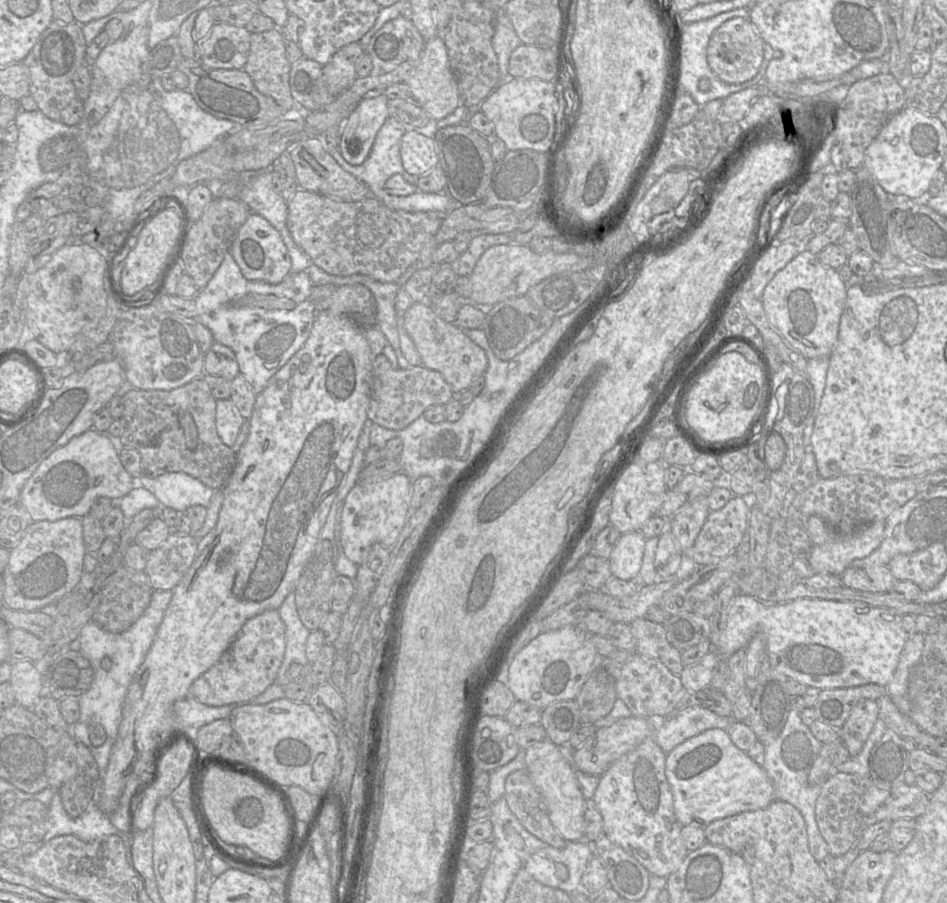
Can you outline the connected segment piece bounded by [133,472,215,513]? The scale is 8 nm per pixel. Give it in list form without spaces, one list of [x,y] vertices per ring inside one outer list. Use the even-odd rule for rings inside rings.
[[[171,472],[171,473],[165,473],[163,475],[160,475],[155,478],[147,478],[147,477],[139,477],[139,478],[133,478],[136,480],[135,486],[140,486],[151,492],[155,498],[160,502],[161,506],[163,508],[171,508],[176,510],[179,513],[184,513],[186,509],[188,509],[191,506],[200,505],[205,508],[207,508],[210,503],[212,496],[214,495],[215,490],[204,485],[202,482],[197,480],[196,478],[193,478],[192,476],[184,473],[184,472]]]

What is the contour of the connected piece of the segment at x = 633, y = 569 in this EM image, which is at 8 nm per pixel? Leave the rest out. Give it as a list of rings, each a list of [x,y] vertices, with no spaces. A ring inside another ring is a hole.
[[[641,531],[621,534],[608,558],[612,575],[625,581],[638,580],[645,543]]]

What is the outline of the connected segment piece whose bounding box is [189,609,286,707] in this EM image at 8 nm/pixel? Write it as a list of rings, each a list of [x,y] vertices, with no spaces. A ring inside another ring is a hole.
[[[278,609],[264,611],[242,626],[220,659],[189,688],[189,695],[208,706],[247,704],[275,682],[286,649],[286,626]]]

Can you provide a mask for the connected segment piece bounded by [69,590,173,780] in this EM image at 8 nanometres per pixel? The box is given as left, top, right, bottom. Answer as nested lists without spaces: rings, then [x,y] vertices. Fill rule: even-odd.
[[[171,590],[153,591],[149,606],[143,614],[127,630],[121,633],[105,631],[94,621],[90,620],[81,629],[76,644],[70,646],[70,648],[78,649],[81,654],[89,660],[94,669],[94,680],[89,690],[78,697],[80,718],[75,724],[69,726],[71,727],[71,734],[78,741],[82,742],[93,755],[100,771],[100,780],[102,780],[102,774],[108,767],[111,750],[117,739],[119,725],[122,720],[123,702],[128,687],[151,647],[172,595],[173,591]]]

